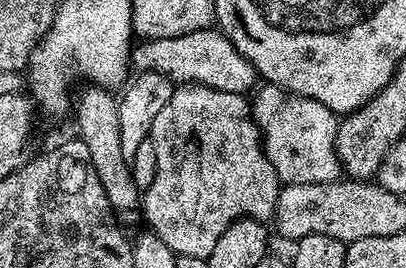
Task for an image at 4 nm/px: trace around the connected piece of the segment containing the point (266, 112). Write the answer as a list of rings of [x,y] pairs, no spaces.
[[[262,83],[252,93],[251,111],[253,121],[261,132],[265,157],[271,166],[275,166],[275,174],[282,185],[329,184],[342,175],[343,169],[337,160],[335,146],[339,116],[323,106],[323,102],[315,102],[274,84]]]

